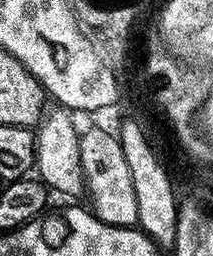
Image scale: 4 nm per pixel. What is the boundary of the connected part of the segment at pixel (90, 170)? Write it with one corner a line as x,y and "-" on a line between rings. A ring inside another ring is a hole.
91,126
86,131
85,129
78,135
80,140
80,166
83,177
83,184
86,193
91,198
90,207
97,218
103,220
104,223
109,223
112,226
127,226
134,227
138,221
138,206
133,188
133,180
131,180
131,172
127,160
123,154
122,146
118,137
111,131
107,132
99,126

